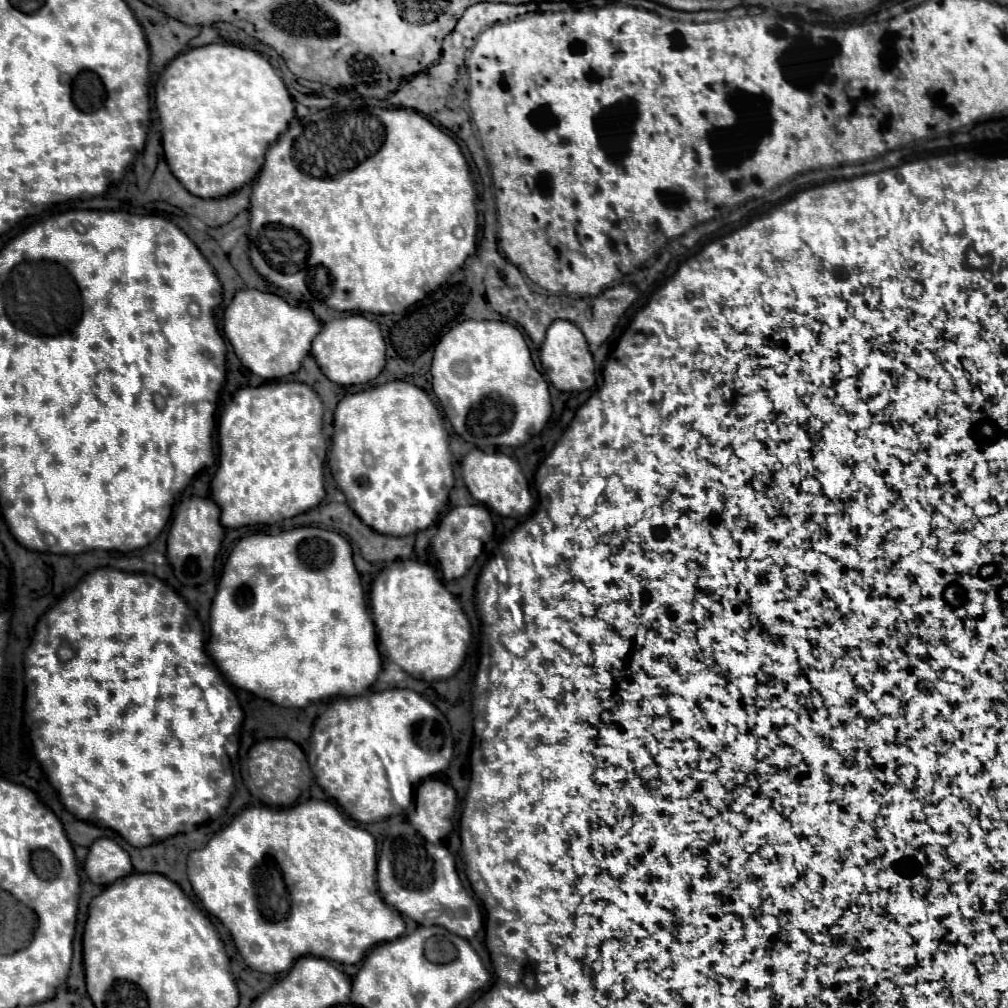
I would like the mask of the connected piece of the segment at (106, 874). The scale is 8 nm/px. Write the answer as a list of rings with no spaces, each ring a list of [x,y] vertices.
[[[99,838],[89,848],[89,856],[85,862],[87,876],[101,886],[113,884],[117,878],[129,876],[133,872],[129,854],[109,838]]]

